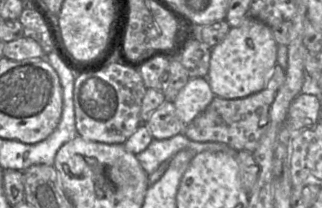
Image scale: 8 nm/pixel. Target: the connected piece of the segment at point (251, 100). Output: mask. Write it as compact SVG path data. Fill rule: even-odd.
M276 64L263 90L237 99L215 96L202 113L184 126L183 134L192 141L219 142L235 151L253 153L267 130L270 107L285 79L286 71Z

